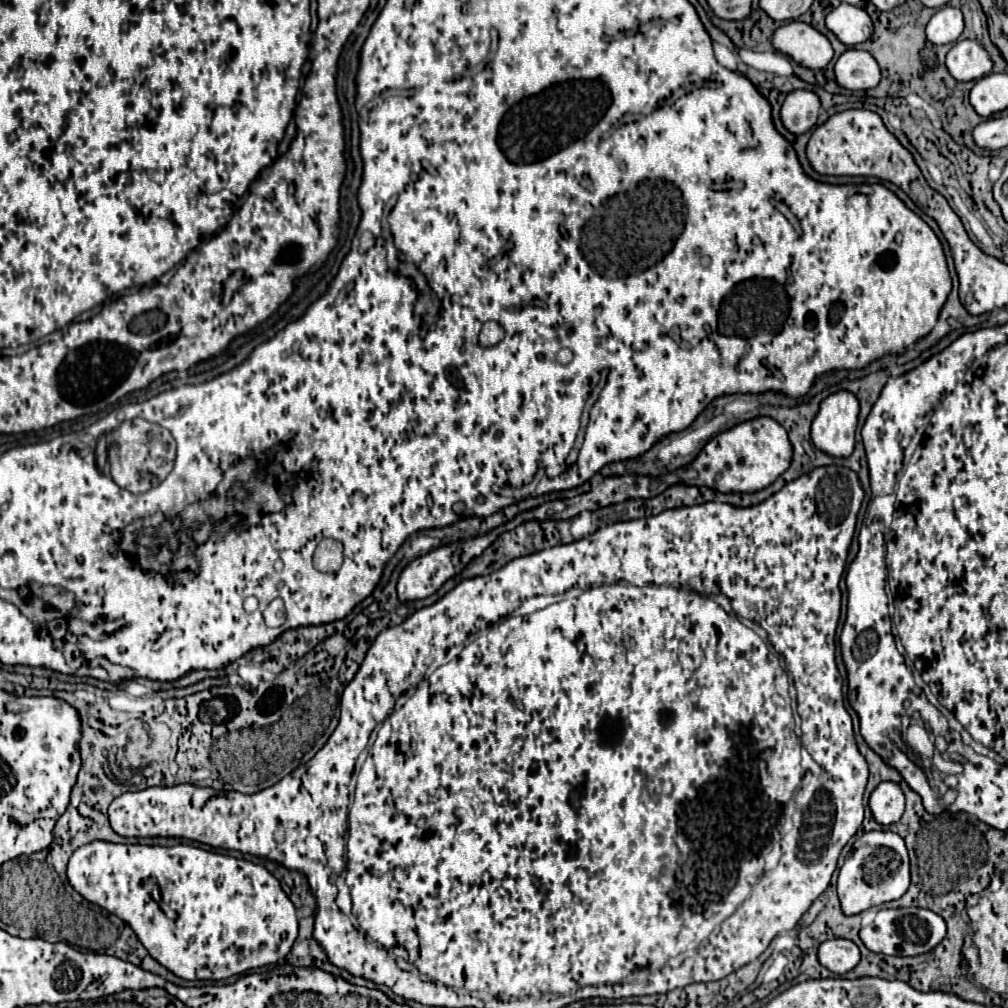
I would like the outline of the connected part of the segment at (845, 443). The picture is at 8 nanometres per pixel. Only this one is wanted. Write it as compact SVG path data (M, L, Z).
M851 391L829 395L811 425L811 439L831 457L849 457L855 449L859 401Z

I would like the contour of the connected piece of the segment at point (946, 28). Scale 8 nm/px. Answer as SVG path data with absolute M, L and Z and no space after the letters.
M941 7L927 23L925 35L933 45L955 43L963 33L963 15L957 7Z

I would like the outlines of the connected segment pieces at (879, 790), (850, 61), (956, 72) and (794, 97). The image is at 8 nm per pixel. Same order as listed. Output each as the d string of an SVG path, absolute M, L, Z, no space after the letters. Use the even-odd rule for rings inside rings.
M891 781L879 783L871 793L869 809L873 813L873 819L885 827L901 819L903 807L905 807L905 797L901 789Z
M847 49L835 63L835 81L849 91L873 89L881 81L881 71L869 51Z
M957 41L947 53L945 65L957 81L977 81L991 73L991 59L979 41Z
M791 91L781 105L781 123L783 127L793 133L801 135L809 131L819 115L819 97L811 91Z

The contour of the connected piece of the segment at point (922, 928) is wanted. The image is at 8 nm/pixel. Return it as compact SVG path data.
M881 909L875 921L861 929L861 941L873 953L897 955L897 957L915 957L933 951L947 935L947 925L943 917L929 909Z

